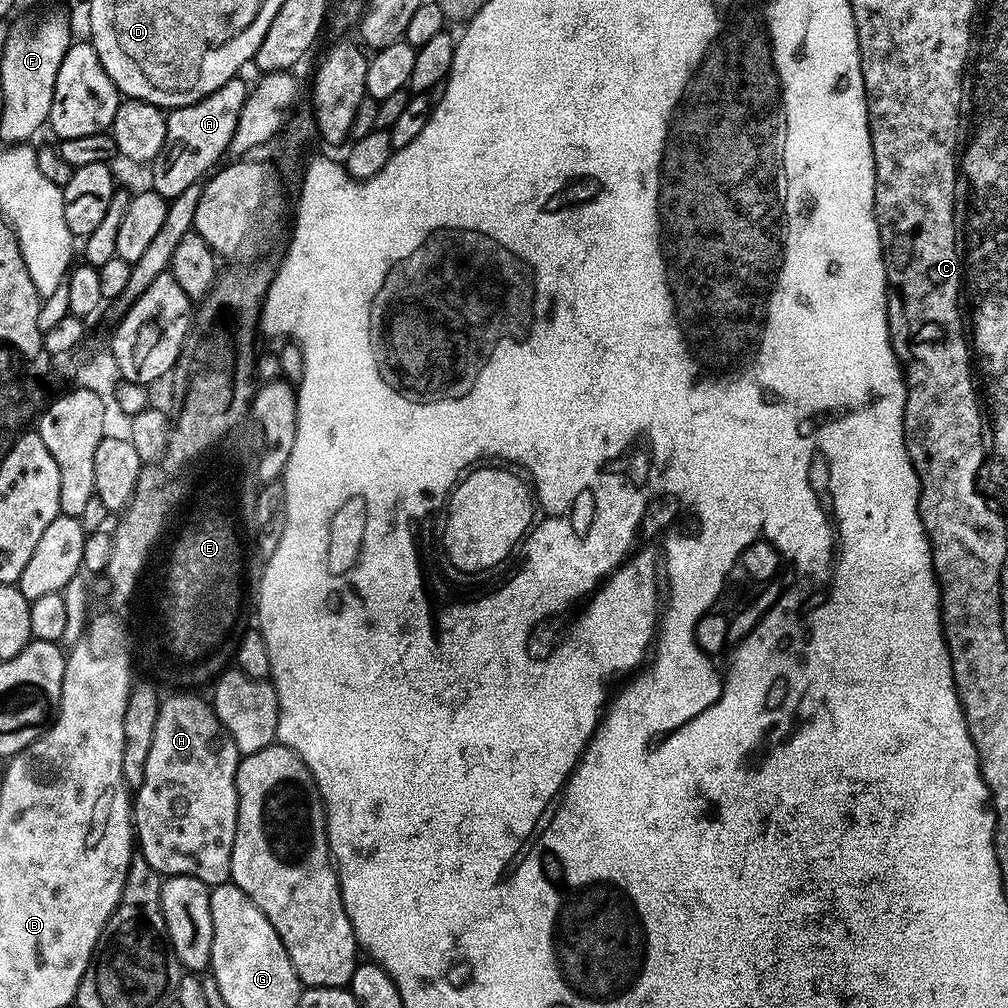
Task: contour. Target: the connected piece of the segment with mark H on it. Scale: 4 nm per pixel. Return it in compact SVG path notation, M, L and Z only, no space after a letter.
M176 690L173 696L165 695L160 702L158 722L154 726L154 742L150 746L150 754L146 758L146 774L142 774L142 786L134 792L134 840L138 845L139 855L150 862L150 866L161 877L189 876L198 878L204 884L215 886L229 883L232 874L232 847L236 833L236 815L238 814L238 798L236 797L236 771L242 759L242 753L234 746L234 738L222 726L216 712L207 699L195 696L192 690Z

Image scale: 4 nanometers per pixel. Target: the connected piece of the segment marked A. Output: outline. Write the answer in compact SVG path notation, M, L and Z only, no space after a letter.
M242 80L226 82L214 94L167 113L164 150L151 165L151 191L170 201L182 194L186 186L201 183L225 159L230 138L234 138L234 126L238 126L238 114L242 114L242 106L248 101L250 88Z

